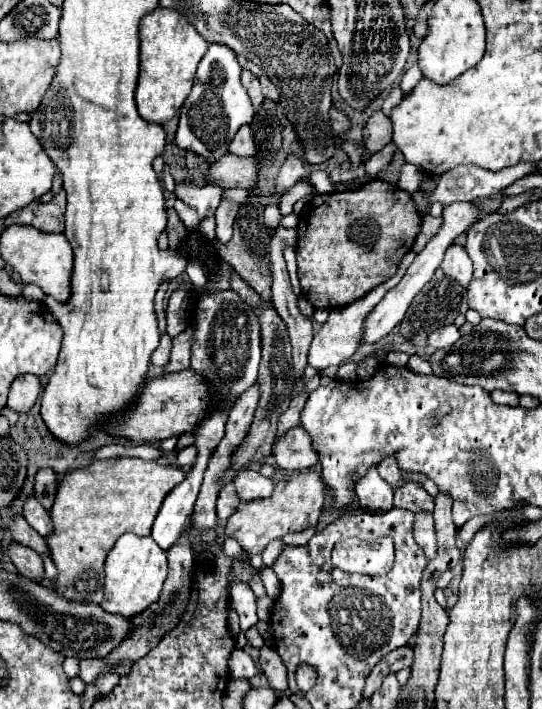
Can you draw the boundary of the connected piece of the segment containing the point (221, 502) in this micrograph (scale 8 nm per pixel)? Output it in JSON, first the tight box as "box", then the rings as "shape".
{"box":[216,483,240,519],"shape":[[[232,483],[224,485],[222,491],[220,491],[220,495],[218,495],[218,501],[216,501],[216,513],[218,513],[218,519],[228,519],[228,517],[236,511],[238,503],[240,503],[240,499],[238,499],[238,495],[236,495]]]}

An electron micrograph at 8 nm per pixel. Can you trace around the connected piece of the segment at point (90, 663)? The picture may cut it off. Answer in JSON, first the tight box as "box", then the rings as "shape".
{"box":[78,659,102,683],"shape":[[[80,659],[78,661],[78,677],[84,683],[94,683],[94,679],[102,673],[102,661],[100,659]]]}

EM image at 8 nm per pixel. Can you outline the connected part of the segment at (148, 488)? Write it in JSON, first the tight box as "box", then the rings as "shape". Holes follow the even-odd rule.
{"box":[46,459,184,603],"shape":[[[140,459],[92,463],[66,473],[58,483],[50,511],[54,529],[46,535],[50,557],[58,569],[56,593],[68,601],[98,603],[102,591],[100,577],[108,551],[124,533],[148,537],[160,503],[180,479],[184,479],[184,473],[178,467],[142,463]],[[90,573],[96,573],[96,581],[90,579]]]}

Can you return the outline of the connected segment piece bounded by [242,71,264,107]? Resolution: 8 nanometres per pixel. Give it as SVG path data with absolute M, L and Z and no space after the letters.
M242 71L242 85L246 87L252 103L256 107L260 107L262 101L264 101L264 95L260 93L260 81L258 81L258 77L254 77L250 71Z

